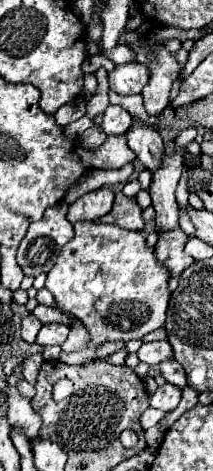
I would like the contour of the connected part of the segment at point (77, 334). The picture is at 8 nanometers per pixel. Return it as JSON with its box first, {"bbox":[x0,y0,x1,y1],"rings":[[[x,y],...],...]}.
{"bbox":[61,310,90,352],"rings":[[[64,310],[61,311],[66,315],[73,317],[73,323],[70,325],[70,336],[68,336],[68,338],[66,338],[66,342],[62,344],[62,350],[66,350],[66,352],[68,352],[68,350],[70,350],[70,352],[76,352],[76,350],[84,350],[84,348],[90,344],[90,340],[88,340],[88,338],[90,338],[90,336],[88,336],[88,330],[86,330],[86,328],[80,324],[80,321],[77,318],[74,318],[74,316],[72,316],[69,312],[64,312]]]}

